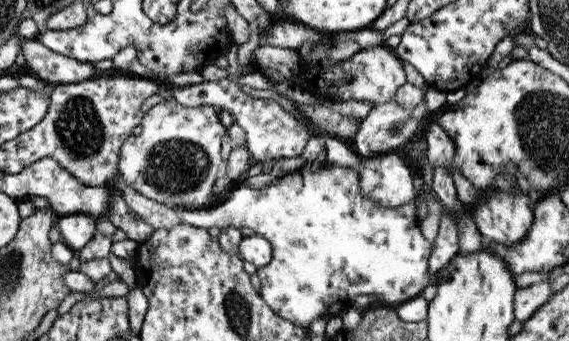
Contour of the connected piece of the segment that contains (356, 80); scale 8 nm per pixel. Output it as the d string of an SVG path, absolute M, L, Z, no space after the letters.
M385 44L361 49L348 59L342 60L342 64L344 73L352 76L352 82L339 89L340 97L342 97L344 101L354 99L358 101L368 101L372 103L372 106L379 105L395 97L396 91L407 82L402 60Z

